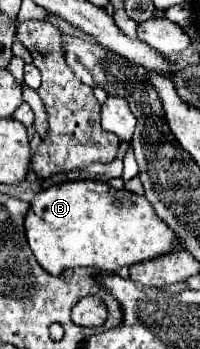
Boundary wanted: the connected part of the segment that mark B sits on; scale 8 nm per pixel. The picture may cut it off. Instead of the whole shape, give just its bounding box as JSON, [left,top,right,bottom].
[26,181,182,275]

